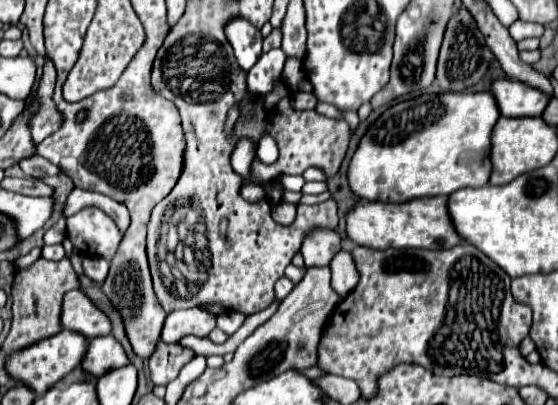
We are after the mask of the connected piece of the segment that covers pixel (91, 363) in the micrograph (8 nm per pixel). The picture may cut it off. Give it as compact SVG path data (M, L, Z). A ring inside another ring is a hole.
M108 334L108 336L90 340L82 368L94 376L102 376L108 370L122 368L128 364L130 364L130 360L128 360L122 344L112 334Z

